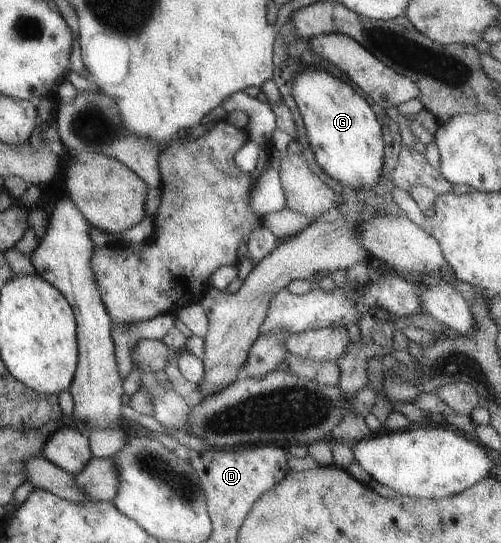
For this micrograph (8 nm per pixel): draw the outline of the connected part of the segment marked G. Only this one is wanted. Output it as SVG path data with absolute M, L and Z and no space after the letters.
M303 69L291 79L291 97L300 113L317 165L341 185L369 189L379 185L383 167L381 127L361 95L323 69Z

